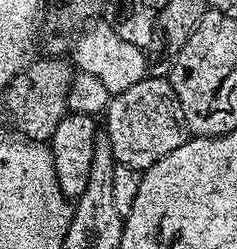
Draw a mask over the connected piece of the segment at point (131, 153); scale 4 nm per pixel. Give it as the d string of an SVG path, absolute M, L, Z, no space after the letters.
M146 75L145 79L135 82L135 86L116 93L103 113L103 126L107 128L114 161L134 170L150 168L191 138L183 118L183 106L179 106L172 84L160 76Z

